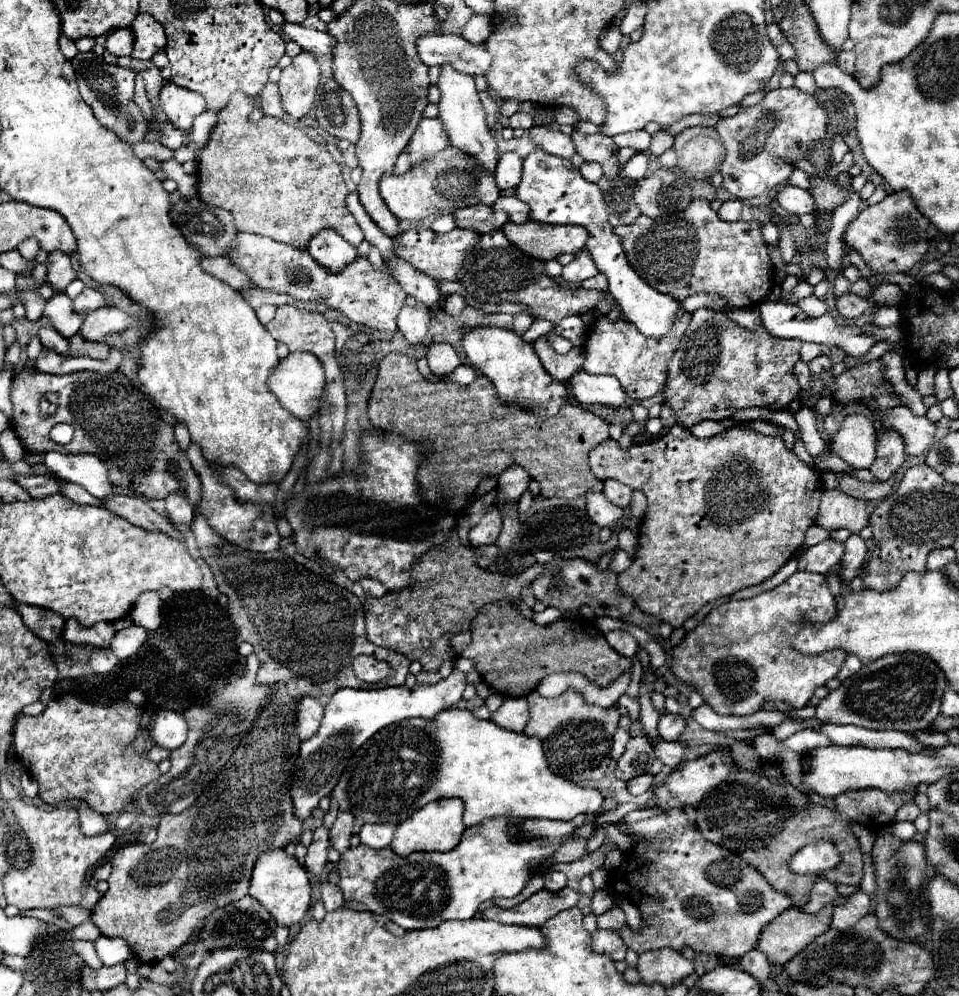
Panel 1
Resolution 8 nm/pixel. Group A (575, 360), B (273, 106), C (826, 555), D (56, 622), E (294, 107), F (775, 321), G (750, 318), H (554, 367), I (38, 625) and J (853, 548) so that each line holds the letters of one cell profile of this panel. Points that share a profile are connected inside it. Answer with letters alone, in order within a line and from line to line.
A H
B
C
D I
E
F
G
J

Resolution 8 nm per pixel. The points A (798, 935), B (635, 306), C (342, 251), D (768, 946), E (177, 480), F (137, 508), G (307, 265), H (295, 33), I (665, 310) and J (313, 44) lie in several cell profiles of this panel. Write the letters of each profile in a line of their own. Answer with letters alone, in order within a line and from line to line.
A D
B I
C
E
F
G
H J

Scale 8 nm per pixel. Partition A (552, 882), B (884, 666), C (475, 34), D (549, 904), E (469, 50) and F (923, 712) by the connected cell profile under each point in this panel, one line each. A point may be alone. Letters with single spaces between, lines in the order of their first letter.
A
B F
C
D
E

